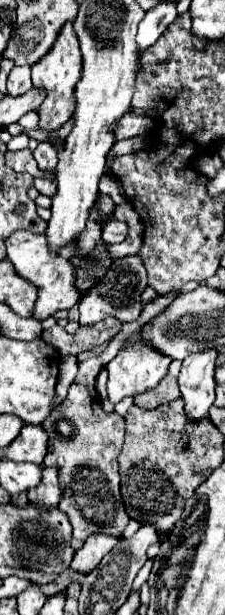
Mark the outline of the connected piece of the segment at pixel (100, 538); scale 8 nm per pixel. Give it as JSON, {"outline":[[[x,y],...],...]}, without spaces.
{"outline":[[[93,533],[93,537],[87,537],[85,545],[79,551],[75,551],[71,567],[81,573],[93,571],[99,565],[99,561],[109,553],[109,549],[113,549],[113,545],[117,545],[117,537],[107,537],[105,533]]]}

